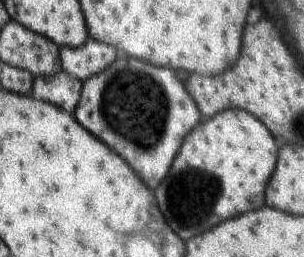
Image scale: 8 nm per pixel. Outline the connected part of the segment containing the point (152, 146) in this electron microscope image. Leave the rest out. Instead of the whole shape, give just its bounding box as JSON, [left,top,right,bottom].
[74,51,203,189]

